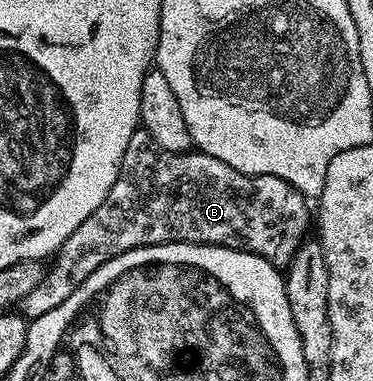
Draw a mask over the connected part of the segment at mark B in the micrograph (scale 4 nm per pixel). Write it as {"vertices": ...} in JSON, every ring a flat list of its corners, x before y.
{"vertices":[[140,127,128,139,112,191,53,254,42,282,24,295,20,312,27,319,48,315,79,289,96,267,116,255,168,241,223,245,255,253,279,267,289,266,307,240,306,228,312,225,312,209,306,205,307,197,276,175,252,177,201,151,173,153]]}

